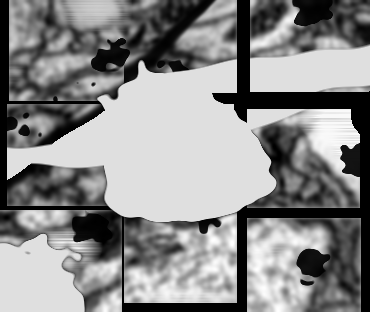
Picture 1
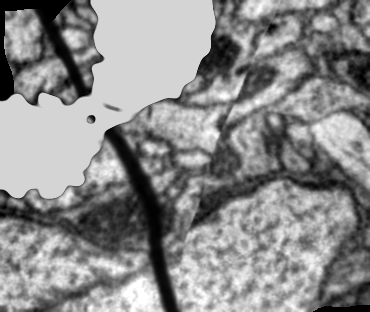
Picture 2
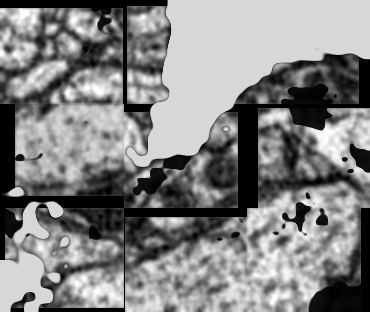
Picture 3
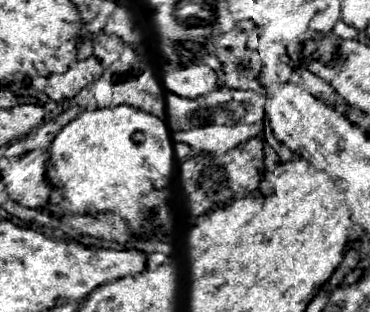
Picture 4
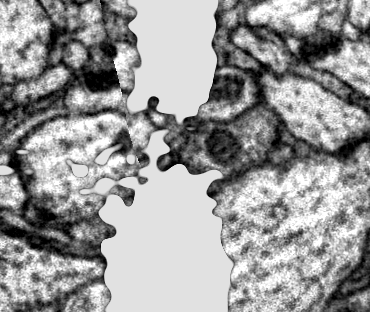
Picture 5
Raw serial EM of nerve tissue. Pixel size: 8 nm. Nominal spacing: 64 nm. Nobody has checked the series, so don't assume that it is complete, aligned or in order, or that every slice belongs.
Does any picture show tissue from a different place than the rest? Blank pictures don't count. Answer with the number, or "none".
none

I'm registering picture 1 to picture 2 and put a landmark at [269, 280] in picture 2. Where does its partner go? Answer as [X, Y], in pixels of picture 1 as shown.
[261, 297]

